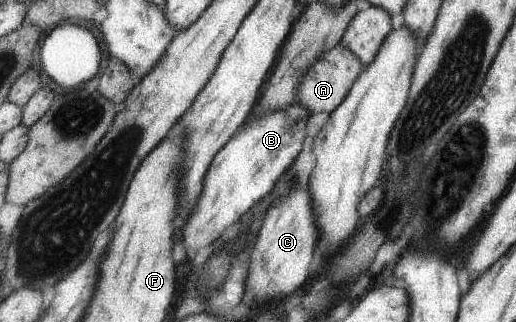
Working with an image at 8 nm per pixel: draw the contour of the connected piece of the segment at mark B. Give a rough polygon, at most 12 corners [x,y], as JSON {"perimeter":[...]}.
{"perimeter":[[310,110],[251,117],[215,157],[182,230],[193,260],[269,195]]}

